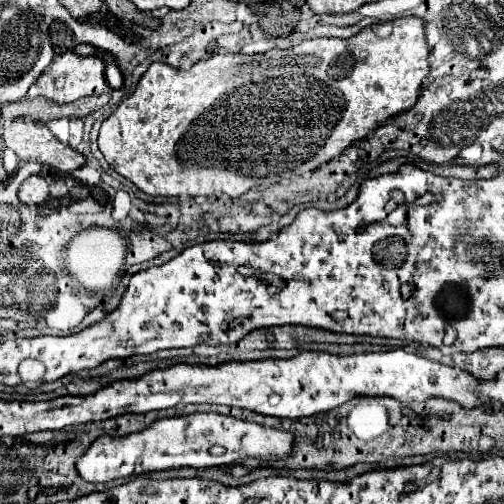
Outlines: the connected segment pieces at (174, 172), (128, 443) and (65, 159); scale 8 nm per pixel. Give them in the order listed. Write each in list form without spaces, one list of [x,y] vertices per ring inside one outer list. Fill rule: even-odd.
[[[401,17],[393,21],[393,33],[387,39],[379,39],[371,27],[365,27],[357,35],[349,39],[309,39],[303,41],[291,49],[273,49],[263,55],[213,55],[207,61],[195,63],[189,71],[167,67],[165,63],[153,63],[145,75],[139,79],[139,85],[135,93],[125,99],[109,117],[103,121],[101,131],[99,131],[99,151],[103,153],[105,161],[125,179],[129,179],[133,185],[137,185],[143,193],[147,195],[165,195],[165,197],[221,197],[227,195],[231,199],[239,199],[243,193],[247,193],[255,185],[273,185],[281,177],[291,177],[299,175],[303,171],[313,171],[319,165],[331,161],[333,157],[341,155],[347,145],[351,145],[357,139],[367,137],[373,129],[381,127],[389,117],[411,109],[419,97],[421,91],[421,81],[429,75],[429,45],[425,39],[425,21],[419,17]],[[229,113],[229,123],[213,123],[217,115]]]
[[[191,413],[153,421],[147,429],[129,435],[101,435],[75,461],[77,475],[87,483],[107,483],[127,475],[149,471],[181,469],[181,467],[217,467],[231,465],[243,459],[279,461],[293,453],[295,437],[289,431],[261,427],[257,423],[239,421],[217,413]]]
[[[13,119],[7,123],[3,143],[13,149],[21,161],[39,161],[67,173],[85,165],[85,155],[61,143],[45,123],[35,119]]]

